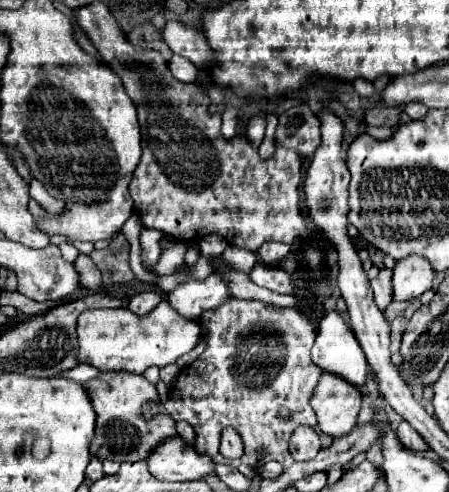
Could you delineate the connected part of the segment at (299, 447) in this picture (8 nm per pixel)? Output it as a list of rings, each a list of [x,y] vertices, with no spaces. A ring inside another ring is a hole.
[[[297,427],[289,441],[289,453],[293,461],[311,461],[321,451],[319,433],[311,427]]]

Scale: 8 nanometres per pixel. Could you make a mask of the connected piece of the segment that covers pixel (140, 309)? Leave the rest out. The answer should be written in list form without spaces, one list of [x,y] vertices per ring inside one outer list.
[[[145,291],[145,293],[139,293],[135,295],[131,301],[129,301],[129,309],[135,313],[135,315],[147,315],[151,313],[151,309],[155,309],[155,305],[159,305],[161,301],[161,295],[155,293],[155,291]]]

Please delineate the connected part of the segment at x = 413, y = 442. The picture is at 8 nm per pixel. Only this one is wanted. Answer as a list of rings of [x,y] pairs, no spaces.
[[[401,421],[399,427],[397,427],[397,437],[399,441],[403,443],[403,447],[411,449],[411,451],[427,451],[429,445],[425,443],[425,439],[407,423],[407,421]]]

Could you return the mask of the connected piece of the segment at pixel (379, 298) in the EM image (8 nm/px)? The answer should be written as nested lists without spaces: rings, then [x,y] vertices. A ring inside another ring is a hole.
[[[381,269],[381,273],[371,281],[371,287],[375,291],[375,303],[383,311],[391,303],[391,271]]]

